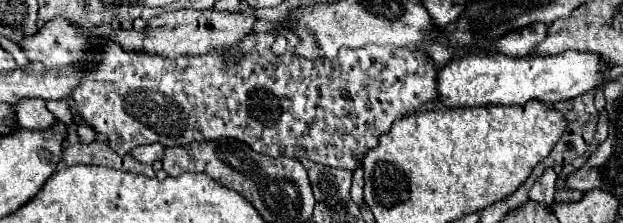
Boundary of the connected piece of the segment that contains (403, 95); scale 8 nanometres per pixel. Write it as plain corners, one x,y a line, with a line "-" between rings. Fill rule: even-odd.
60,16
42,24
36,36
20,42
26,58
38,60
44,66
68,66
88,56
98,58
98,64
84,74
82,82
72,92
72,100
78,114
92,124
96,132
106,134
112,150
124,156
132,148
152,142
172,148
202,140
238,138
240,142
252,146
252,150
272,158
308,158
352,172
358,160
370,148
376,148
378,138
390,130
396,118
422,110
434,102
438,70
434,62
420,52
372,44
362,46
360,50
340,50
334,60
308,60
296,58
292,50
280,56
272,54
270,46
272,38
268,38
268,30
264,30
246,36
231,47
218,48
204,56
180,56
176,60
168,60
146,52
126,52
124,48
114,46
114,42
100,42

